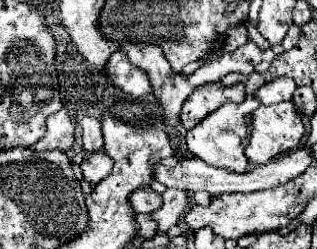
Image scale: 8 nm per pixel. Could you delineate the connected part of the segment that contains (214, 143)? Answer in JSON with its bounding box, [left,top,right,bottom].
[185,96,261,172]

